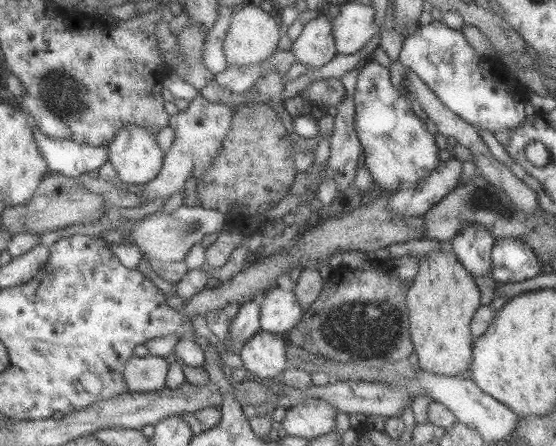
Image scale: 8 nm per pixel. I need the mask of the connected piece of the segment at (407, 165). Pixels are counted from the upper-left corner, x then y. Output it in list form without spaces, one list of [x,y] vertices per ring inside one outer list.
[[[366,59],[359,66],[359,75],[355,93],[355,129],[362,145],[364,166],[370,171],[372,180],[385,192],[395,192],[402,186],[418,184],[442,160],[438,155],[438,145],[434,131],[429,123],[424,123],[408,104],[405,95],[401,95],[390,81],[389,67],[378,61]]]

